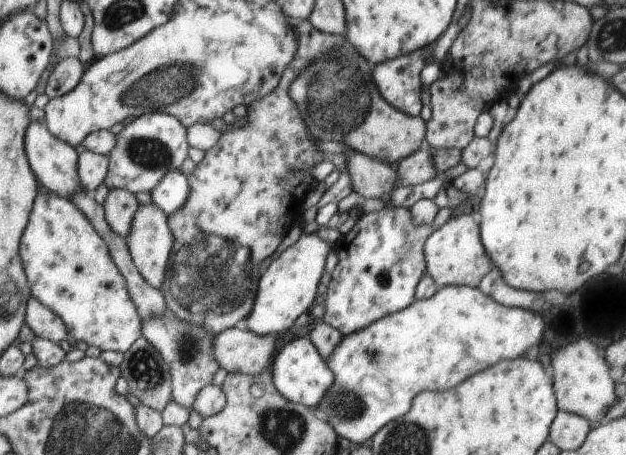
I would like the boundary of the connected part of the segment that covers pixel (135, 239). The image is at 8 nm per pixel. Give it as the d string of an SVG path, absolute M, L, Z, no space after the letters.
M140 204L133 221L133 230L127 235L127 247L129 248L133 263L143 279L161 290L166 279L166 271L169 269L169 257L173 249L173 234L169 229L168 216L157 204Z

